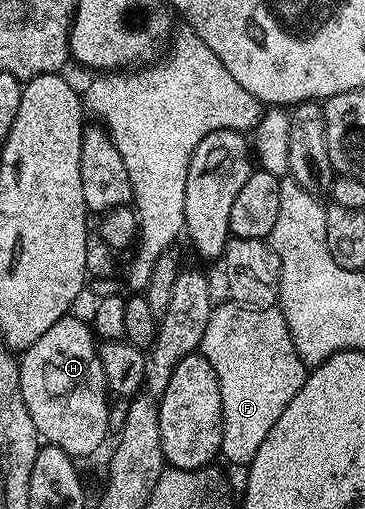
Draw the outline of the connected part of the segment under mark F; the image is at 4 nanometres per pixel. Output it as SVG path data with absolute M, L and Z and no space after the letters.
M226 300L212 309L202 336L202 353L217 374L222 400L220 453L241 466L250 465L261 441L269 434L301 388L307 367L297 356L283 311L278 307L250 307Z

